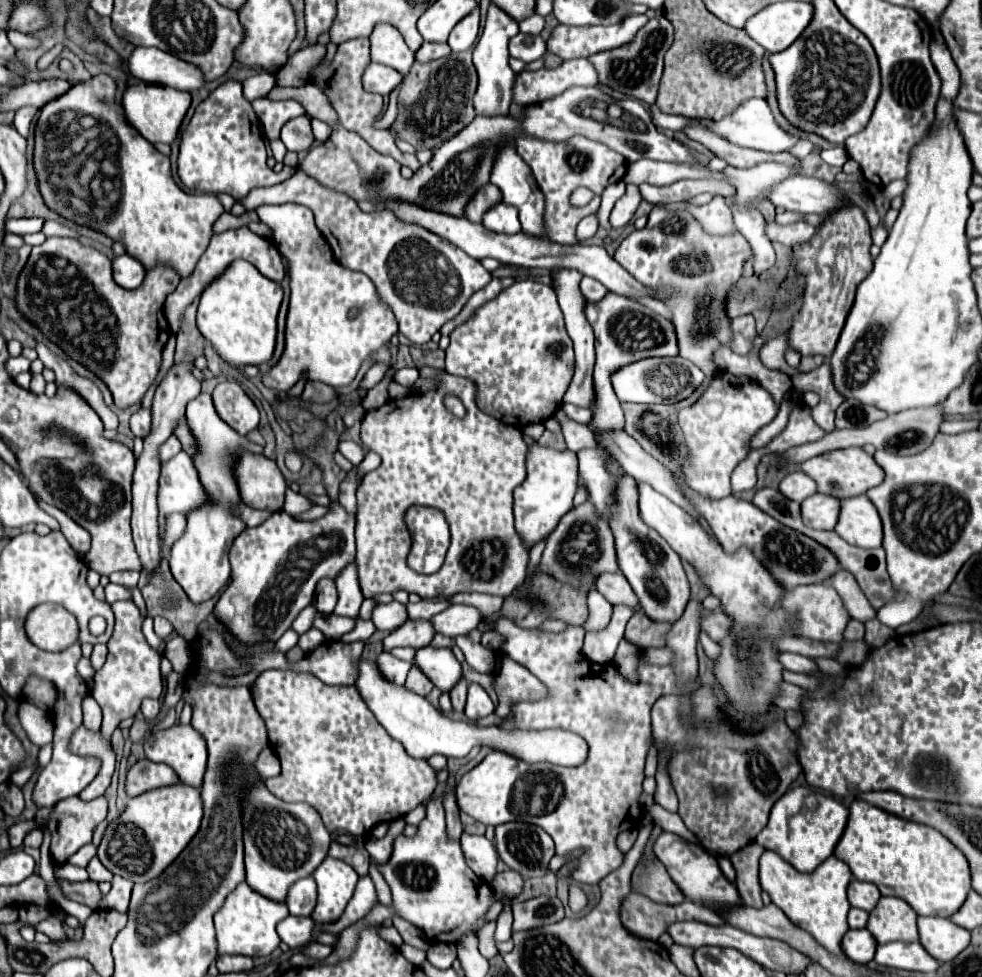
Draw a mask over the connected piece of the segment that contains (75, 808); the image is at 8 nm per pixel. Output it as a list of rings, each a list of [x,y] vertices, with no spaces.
[[[77,796],[65,798],[53,806],[47,825],[51,832],[51,858],[65,860],[81,846],[91,842],[95,826],[107,816],[107,798],[99,796],[91,802],[81,802]]]

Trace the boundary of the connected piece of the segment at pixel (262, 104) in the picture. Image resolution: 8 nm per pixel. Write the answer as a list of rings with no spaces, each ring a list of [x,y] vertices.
[[[257,98],[251,102],[251,106],[261,122],[262,132],[264,136],[267,136],[267,140],[279,138],[279,132],[287,120],[305,114],[305,108],[297,100],[273,102],[267,98]]]

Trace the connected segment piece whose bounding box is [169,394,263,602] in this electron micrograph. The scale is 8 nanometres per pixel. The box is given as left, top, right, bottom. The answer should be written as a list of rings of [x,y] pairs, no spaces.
[[[199,394],[193,402],[187,404],[187,424],[197,444],[193,464],[197,468],[201,486],[211,500],[205,506],[199,506],[185,514],[187,528],[171,546],[169,568],[173,578],[189,596],[189,600],[205,602],[213,598],[213,594],[217,594],[229,580],[229,546],[245,530],[245,522],[233,514],[233,506],[241,502],[233,468],[245,450],[259,454],[263,448],[251,442],[247,436],[237,434],[229,424],[225,424],[217,416],[209,394]]]

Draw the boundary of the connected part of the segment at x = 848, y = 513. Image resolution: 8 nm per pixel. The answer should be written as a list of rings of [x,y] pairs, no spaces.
[[[865,496],[841,500],[835,532],[849,544],[859,548],[881,546],[881,518]]]

